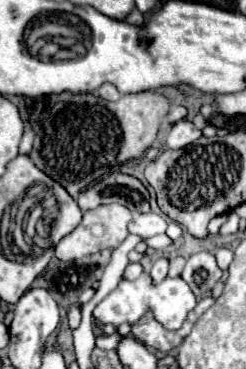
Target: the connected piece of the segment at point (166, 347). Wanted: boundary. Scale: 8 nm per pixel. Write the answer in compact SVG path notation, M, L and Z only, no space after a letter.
M211 295L203 297L197 307L189 313L189 317L185 319L183 327L177 329L177 331L169 331L169 329L163 329L163 325L159 325L159 321L155 321L151 311L148 311L133 327L131 327L131 335L135 339L139 339L141 343L149 345L149 347L155 347L157 351L161 353L167 353L171 349L175 349L191 331L191 327L195 325L195 321L215 303L215 299Z

